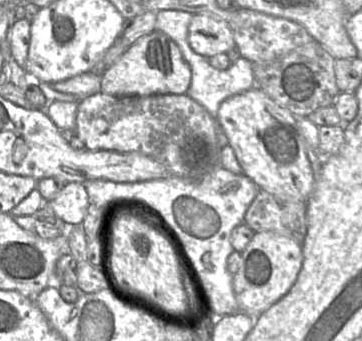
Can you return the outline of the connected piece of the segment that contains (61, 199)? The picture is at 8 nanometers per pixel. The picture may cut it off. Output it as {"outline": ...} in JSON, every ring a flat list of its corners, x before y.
{"outline":[[67,183,48,204,67,226,80,226,90,204,88,193,82,183]]}

